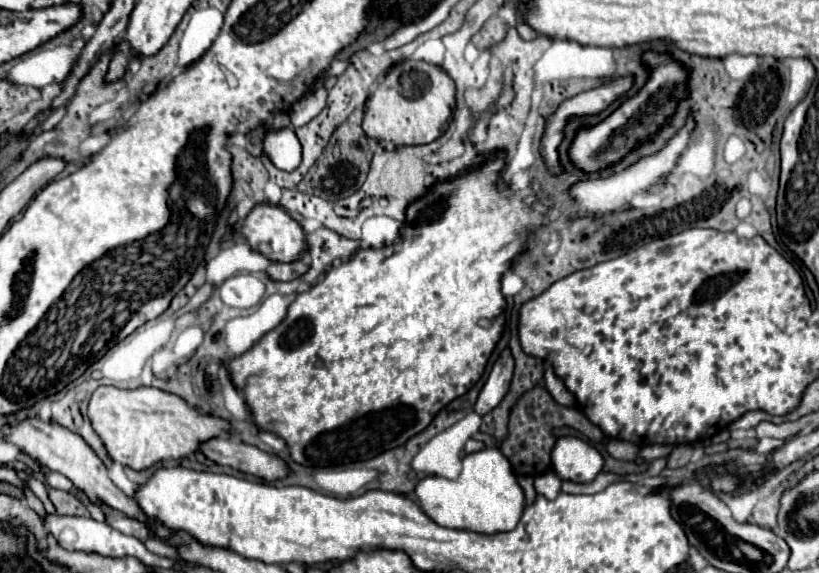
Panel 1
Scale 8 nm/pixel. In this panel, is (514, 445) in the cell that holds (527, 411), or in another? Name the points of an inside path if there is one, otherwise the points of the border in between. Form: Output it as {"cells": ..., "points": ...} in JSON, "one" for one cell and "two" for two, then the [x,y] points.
{"cells":"one","points":[[524,428]]}

